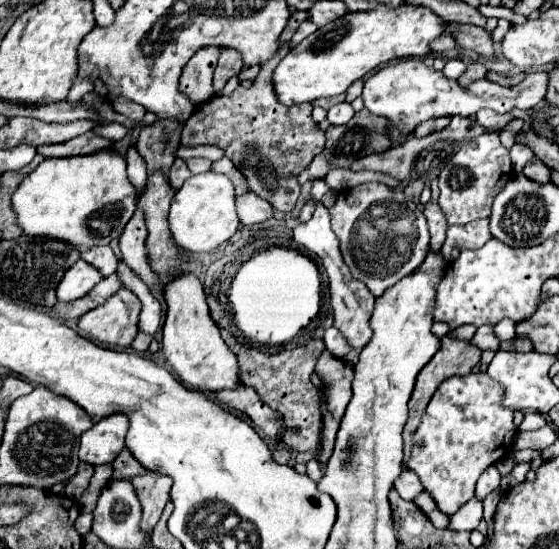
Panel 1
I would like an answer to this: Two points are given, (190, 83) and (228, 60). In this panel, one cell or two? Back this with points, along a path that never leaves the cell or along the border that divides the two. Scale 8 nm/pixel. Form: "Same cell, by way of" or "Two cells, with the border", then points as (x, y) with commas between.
Two cells, with the border (217, 93), (213, 87), (213, 77), (215, 67), (217, 66), (217, 61), (219, 60), (220, 48)

